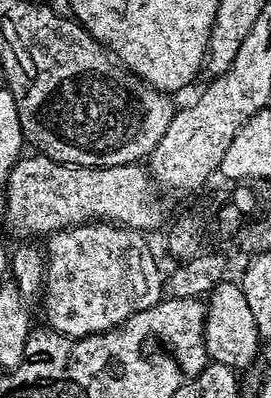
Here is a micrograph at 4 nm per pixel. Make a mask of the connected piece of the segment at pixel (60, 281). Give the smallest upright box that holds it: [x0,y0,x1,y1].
[42,221,166,337]

